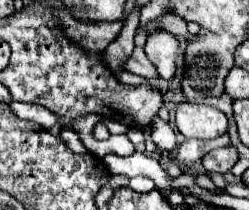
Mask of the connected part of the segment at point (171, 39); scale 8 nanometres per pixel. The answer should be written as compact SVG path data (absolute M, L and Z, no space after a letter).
M155 30L147 36L145 54L155 64L161 78L171 80L177 72L177 52L179 52L179 40L175 34L167 30Z

